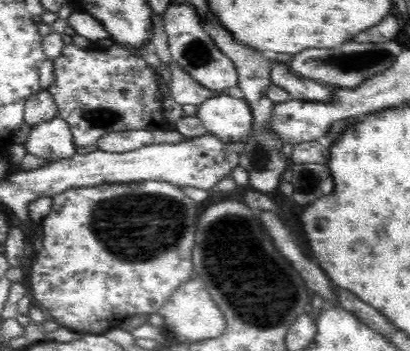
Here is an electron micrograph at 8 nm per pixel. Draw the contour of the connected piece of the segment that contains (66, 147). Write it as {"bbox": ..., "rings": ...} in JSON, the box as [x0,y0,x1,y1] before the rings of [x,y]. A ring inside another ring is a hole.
{"bbox":[20,117,76,170],"rings":[[[61,117],[35,124],[31,129],[28,140],[24,143],[26,155],[20,160],[23,170],[68,159],[76,153],[71,127]]]}

